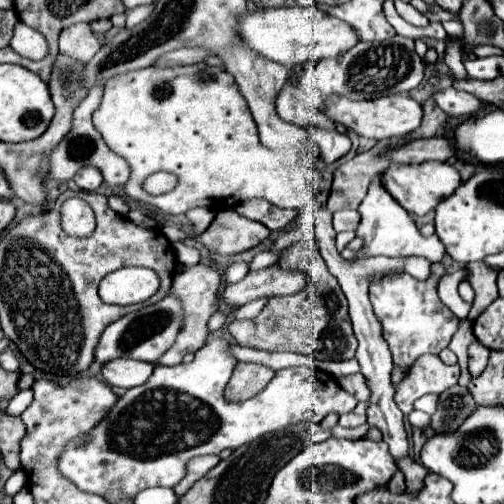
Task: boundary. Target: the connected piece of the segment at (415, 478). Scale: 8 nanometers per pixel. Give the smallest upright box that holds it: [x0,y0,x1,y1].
[396,456,426,490]

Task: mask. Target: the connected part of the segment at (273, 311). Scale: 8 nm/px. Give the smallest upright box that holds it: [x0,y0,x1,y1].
[228,242,358,360]

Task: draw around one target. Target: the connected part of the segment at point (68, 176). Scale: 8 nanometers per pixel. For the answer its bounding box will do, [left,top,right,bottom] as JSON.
[44,86,130,186]

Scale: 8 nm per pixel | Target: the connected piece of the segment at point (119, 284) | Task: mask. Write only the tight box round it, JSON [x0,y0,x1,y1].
[100,268,158,304]

